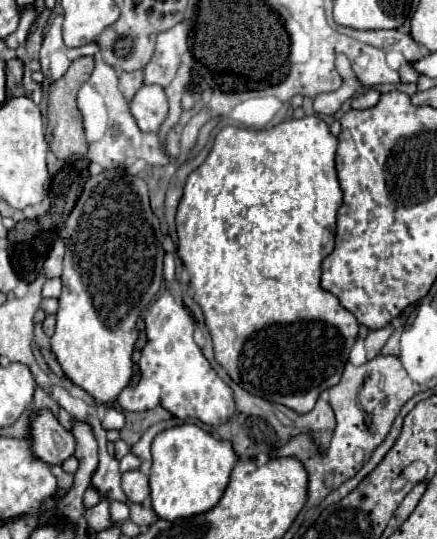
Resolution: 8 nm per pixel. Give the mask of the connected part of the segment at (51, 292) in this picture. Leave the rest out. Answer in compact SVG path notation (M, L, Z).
M51 278L45 282L43 286L43 296L45 298L57 298L61 294L61 280L59 278Z

